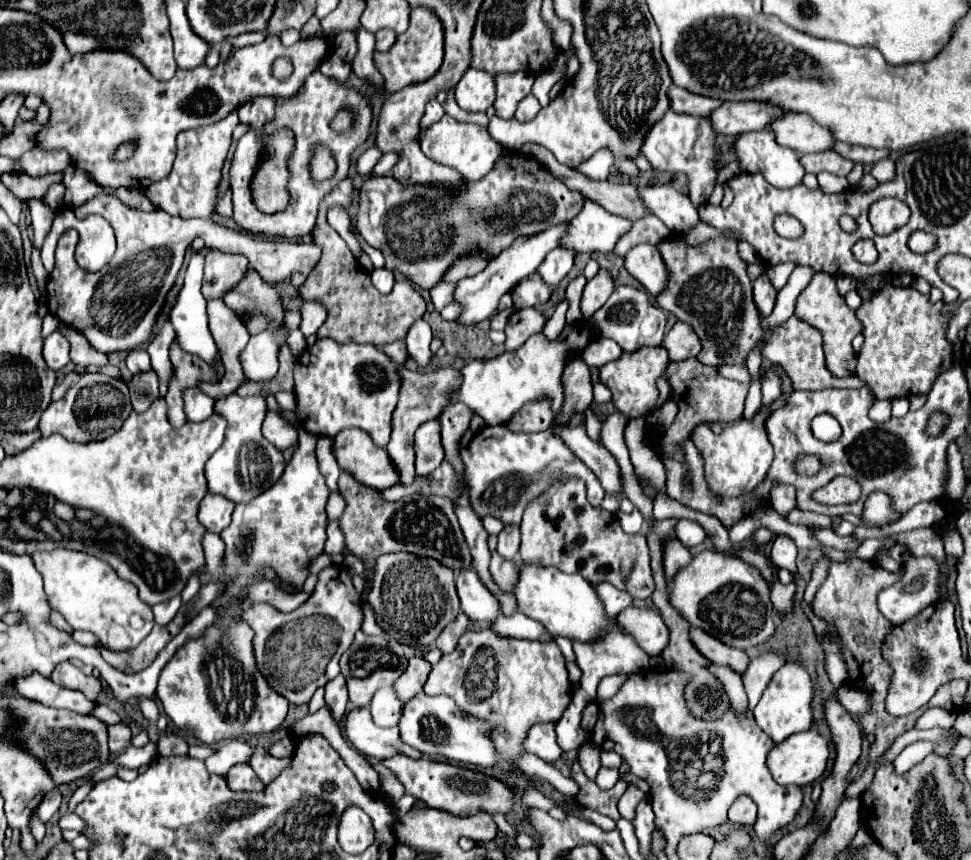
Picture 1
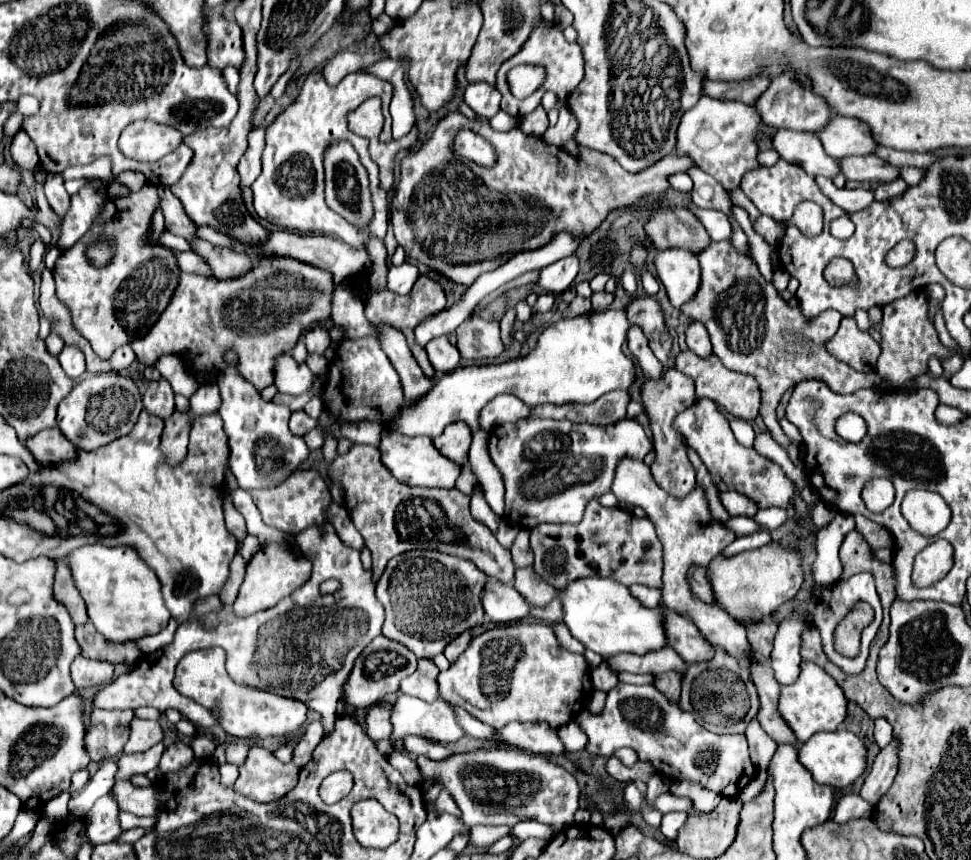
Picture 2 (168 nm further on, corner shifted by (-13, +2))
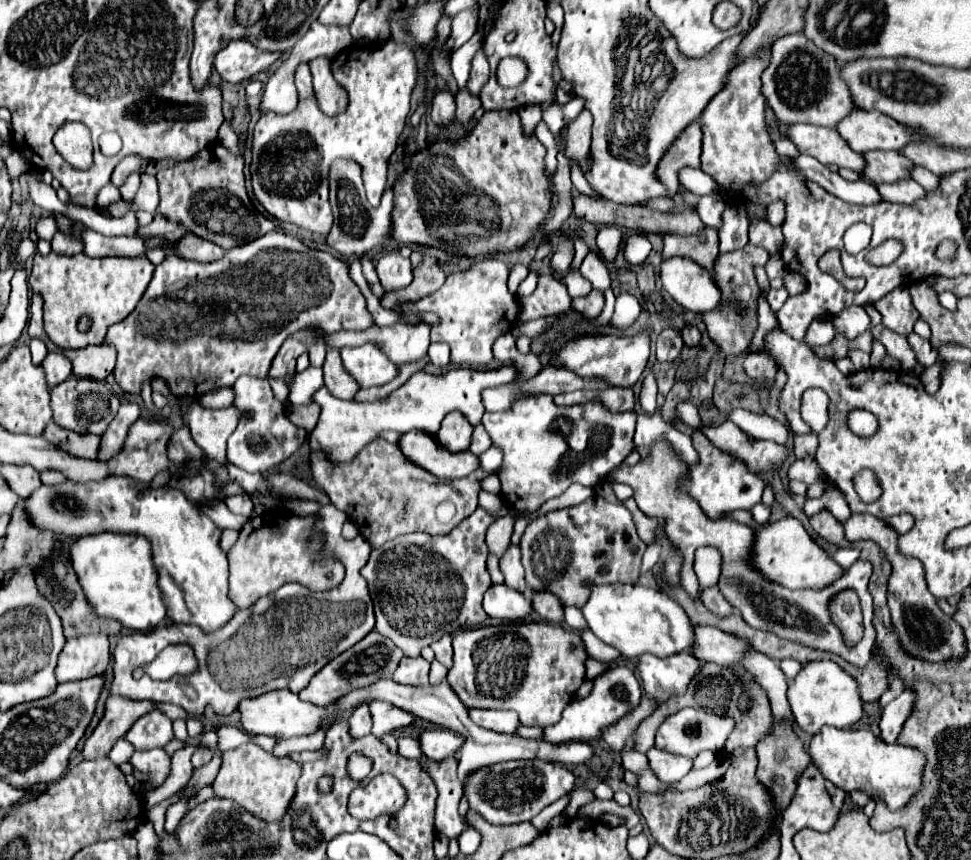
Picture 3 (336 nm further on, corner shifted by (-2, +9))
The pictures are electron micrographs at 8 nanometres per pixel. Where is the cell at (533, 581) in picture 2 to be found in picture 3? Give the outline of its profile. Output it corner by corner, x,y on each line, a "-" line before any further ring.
540,590
534,592
532,596
532,608
534,612
538,612
544,620
552,622
552,624
564,624
564,616
562,616
562,604
560,600
548,592
548,590

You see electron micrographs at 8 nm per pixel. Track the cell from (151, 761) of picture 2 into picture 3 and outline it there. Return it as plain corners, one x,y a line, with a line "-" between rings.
164,748
134,752
132,758
130,758
130,764
136,770
150,772
150,780
148,780
148,786
144,786
144,792
150,792
150,790
158,788
166,780
168,772
170,772
170,756
166,754

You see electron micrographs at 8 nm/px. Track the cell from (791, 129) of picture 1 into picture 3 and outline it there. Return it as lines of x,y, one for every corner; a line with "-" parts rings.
852,110
836,128
854,152
900,150
918,140
906,126
900,126
896,120
878,112

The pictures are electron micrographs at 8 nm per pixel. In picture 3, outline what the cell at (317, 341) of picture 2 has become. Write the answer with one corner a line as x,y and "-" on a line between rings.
312,344
308,348
310,354
310,364
312,366
322,366
324,364
324,356
326,356
326,346
324,344

